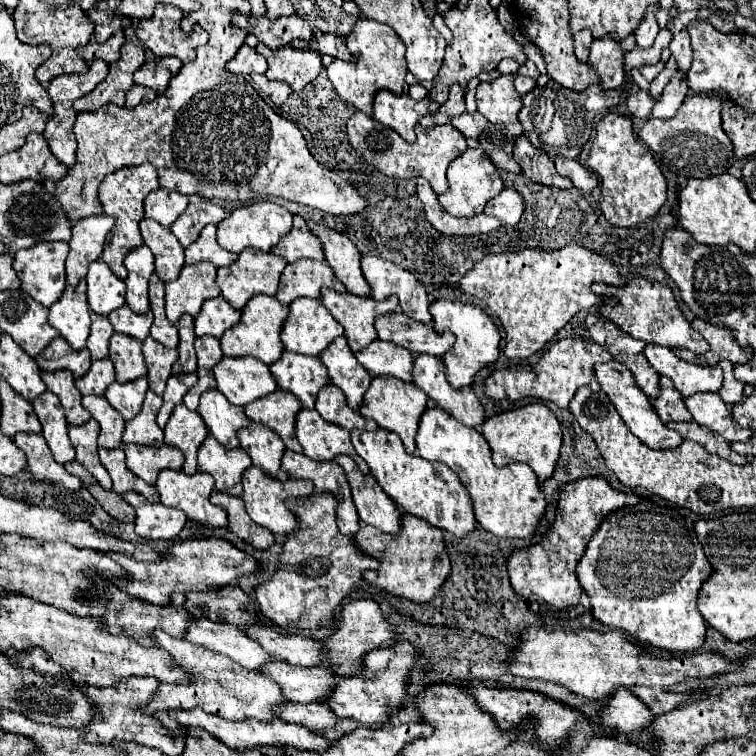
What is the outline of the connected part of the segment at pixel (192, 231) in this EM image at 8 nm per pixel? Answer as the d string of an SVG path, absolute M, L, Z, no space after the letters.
M205 198L191 202L187 210L173 222L171 232L177 236L177 240L187 248L191 242L199 238L199 232L207 224L217 224L225 218L225 210Z

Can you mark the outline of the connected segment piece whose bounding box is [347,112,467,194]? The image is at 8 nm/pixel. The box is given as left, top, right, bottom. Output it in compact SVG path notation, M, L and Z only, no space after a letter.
M355 112L349 118L347 134L349 134L351 146L369 164L373 164L379 172L383 172L391 178L405 178L405 180L423 176L431 184L435 194L443 194L449 188L447 178L445 178L445 170L457 156L461 156L467 150L465 136L459 134L459 130L455 130L451 124L429 126L429 128L417 124L417 140L413 144L409 144L395 130L379 124L377 120L373 120L371 116L367 116L363 112Z

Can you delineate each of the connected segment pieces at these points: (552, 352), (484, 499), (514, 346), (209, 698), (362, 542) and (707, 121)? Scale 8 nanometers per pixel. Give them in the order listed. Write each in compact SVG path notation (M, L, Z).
M563 338L557 340L547 352L543 352L541 360L533 366L509 366L509 368L499 368L495 372L491 372L485 378L483 390L487 396L491 396L493 400L503 400L509 396L509 400L519 400L519 398L541 398L547 402L553 402L559 408L567 408L569 400L573 398L575 390L581 386L593 386L599 390L595 374L593 374L593 366L597 362L609 362L611 354L595 344L593 340L577 340L577 338Z
M427 408L419 422L417 454L425 460L447 464L467 488L475 518L487 532L499 538L531 538L539 518L545 512L545 498L537 486L537 476L527 464L509 464L497 468L491 462L491 448L487 440L475 430L463 426L443 408Z
M565 246L559 250L525 248L519 252L489 254L479 260L461 279L461 291L483 300L501 320L505 330L505 356L523 360L541 350L579 310L593 306L593 282L612 279L623 284L623 277L611 260L583 248Z
M157 630L157 644L159 648L167 650L179 666L187 672L191 678L189 684L185 682L175 682L175 684L161 684L157 690L157 696L153 702L145 708L145 714L153 712L167 712L173 708L201 708L203 712L217 714L225 720L245 720L245 718L255 718L259 722L273 722L277 718L275 708L283 706L287 700L281 692L281 686L277 682L271 682L271 678L251 672L237 662L231 662L223 654L215 654L215 650L207 650L205 646L195 646L187 642L185 638L177 640L163 630Z
M403 512L401 530L395 536L383 532L375 534L371 526L363 526L355 534L355 542L363 552L383 560L379 570L365 574L365 578L371 580L377 588L405 596L413 602L429 602L451 574L451 560L447 554L447 544L443 540L443 530L431 526L429 522L423 522L421 518L415 518L413 514Z
M691 94L673 118L649 118L639 130L639 138L651 148L657 162L665 160L667 168L675 170L679 186L689 178L723 174L737 162L733 144L721 128L721 106L723 102L715 94Z

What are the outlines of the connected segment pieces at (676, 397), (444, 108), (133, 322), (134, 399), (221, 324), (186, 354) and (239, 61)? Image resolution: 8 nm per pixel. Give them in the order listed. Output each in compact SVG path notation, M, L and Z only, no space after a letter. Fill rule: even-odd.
M669 378L659 380L659 396L653 400L653 408L661 422L683 422L691 420L691 412L685 408L683 396L671 386Z
M453 84L453 86L449 88L449 98L447 98L447 102L439 106L439 114L451 118L451 116L459 116L459 114L463 114L463 112L465 112L463 92L461 92L459 84Z
M121 306L119 310L113 310L109 314L109 320L111 320L115 332L133 336L137 340L145 340L149 336L149 328L153 324L153 314L151 314L151 310L145 314L135 314L131 308Z
M137 378L137 380L127 382L127 384L113 382L113 384L107 388L105 398L109 400L109 404L111 404L125 420L131 420L131 418L135 418L135 416L141 412L141 406L143 406L143 398L145 398L147 388L149 388L147 378Z
M223 296L211 298L207 302L203 302L201 312L195 316L195 334L197 336L217 336L221 338L221 334L235 326L241 318L241 310L235 310Z
M183 314L181 320L177 322L177 328L179 328L179 346L177 346L179 360L175 364L175 372L189 374L189 372L197 370L197 358L195 358L195 350L193 350L193 340L195 340L193 318L189 314Z
M243 44L237 52L237 56L227 64L227 70L233 74L265 74L267 60L247 44Z

